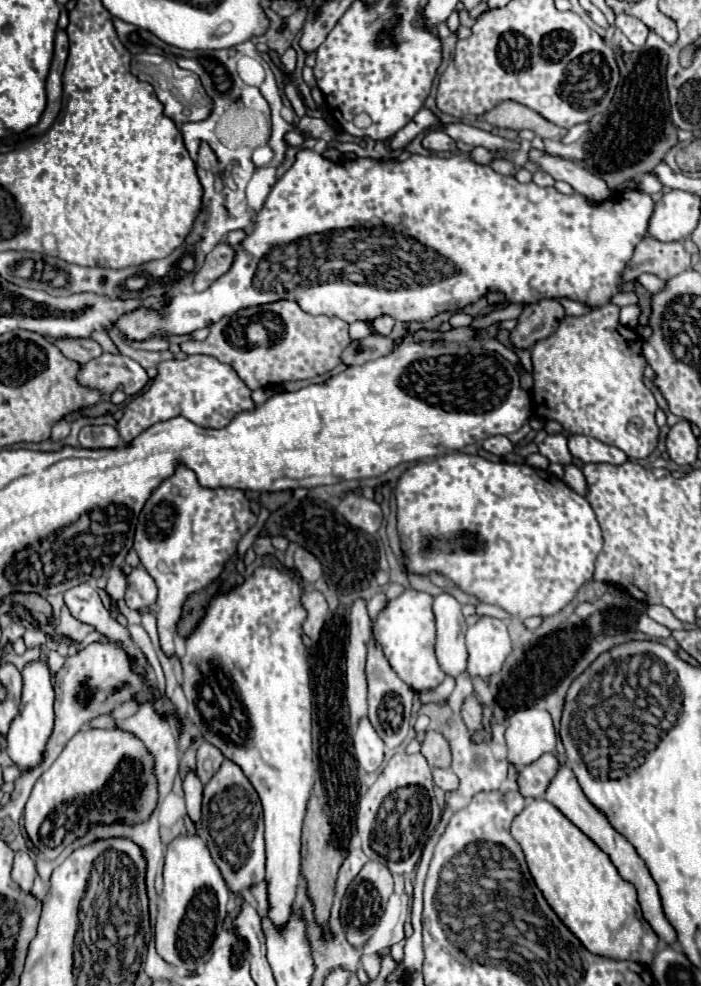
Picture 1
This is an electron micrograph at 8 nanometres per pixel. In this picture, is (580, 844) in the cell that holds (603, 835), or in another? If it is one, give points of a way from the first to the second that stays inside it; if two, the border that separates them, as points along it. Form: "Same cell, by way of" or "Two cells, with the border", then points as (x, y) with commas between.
Two cells, with the border (544, 797), (545, 800), (556, 806), (581, 832), (589, 836), (609, 856), (611, 862), (617, 867), (619, 874), (635, 886), (640, 906)

